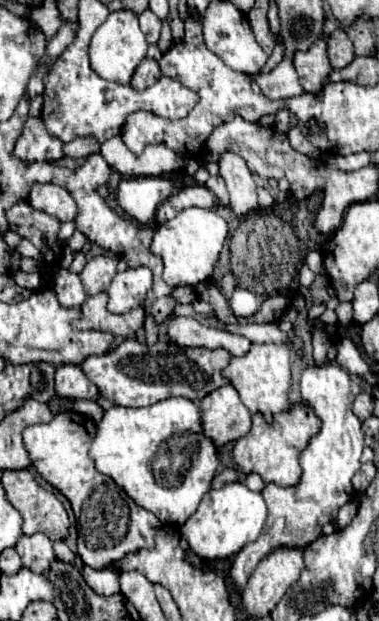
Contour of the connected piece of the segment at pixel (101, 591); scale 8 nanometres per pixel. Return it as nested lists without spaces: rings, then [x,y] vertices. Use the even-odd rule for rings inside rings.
[[[84,567],[82,571],[86,583],[98,593],[98,595],[114,595],[120,591],[118,587],[118,571],[112,567],[106,569],[92,569],[92,567]]]

